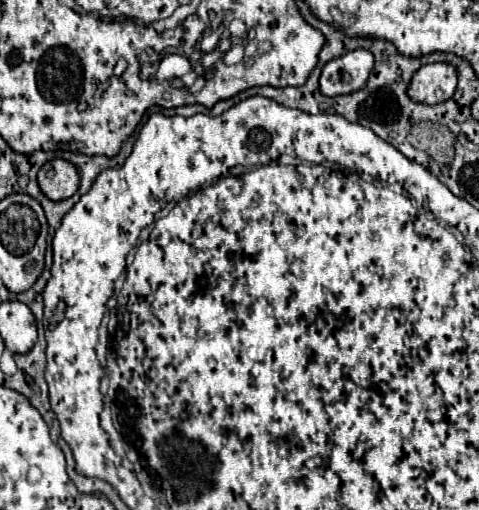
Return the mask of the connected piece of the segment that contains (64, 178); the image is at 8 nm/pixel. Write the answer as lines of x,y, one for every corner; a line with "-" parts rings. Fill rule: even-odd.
54,158
40,168
38,184
50,200
64,200
78,190
80,174
72,162
64,158

